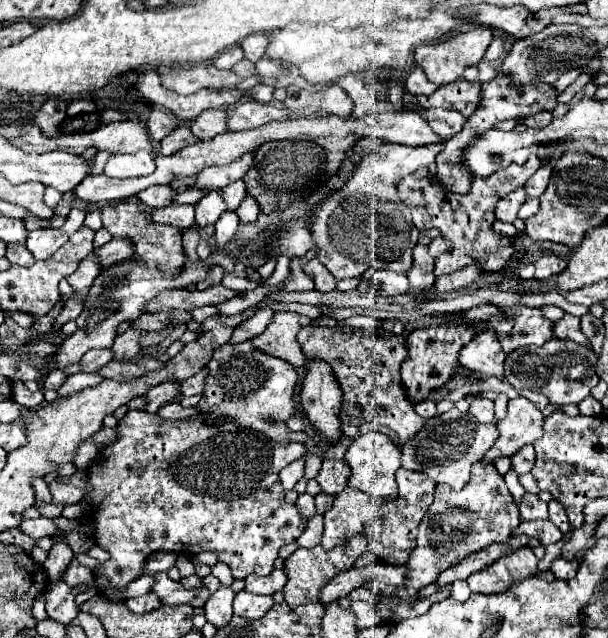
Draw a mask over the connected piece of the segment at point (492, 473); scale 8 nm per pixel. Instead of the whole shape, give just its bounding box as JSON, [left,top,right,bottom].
[371,463,521,621]

